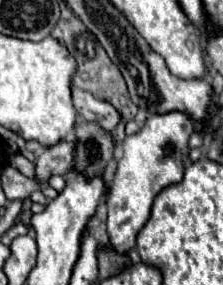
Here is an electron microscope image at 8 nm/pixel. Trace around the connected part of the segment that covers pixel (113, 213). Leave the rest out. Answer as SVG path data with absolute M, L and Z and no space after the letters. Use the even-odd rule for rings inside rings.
M169 112L165 116L149 116L137 134L125 136L121 142L123 158L117 162L117 172L107 204L107 236L109 246L115 252L127 254L135 246L137 232L149 220L155 196L165 186L177 184L183 178L185 160L189 156L187 142L193 130L195 124L187 114Z

